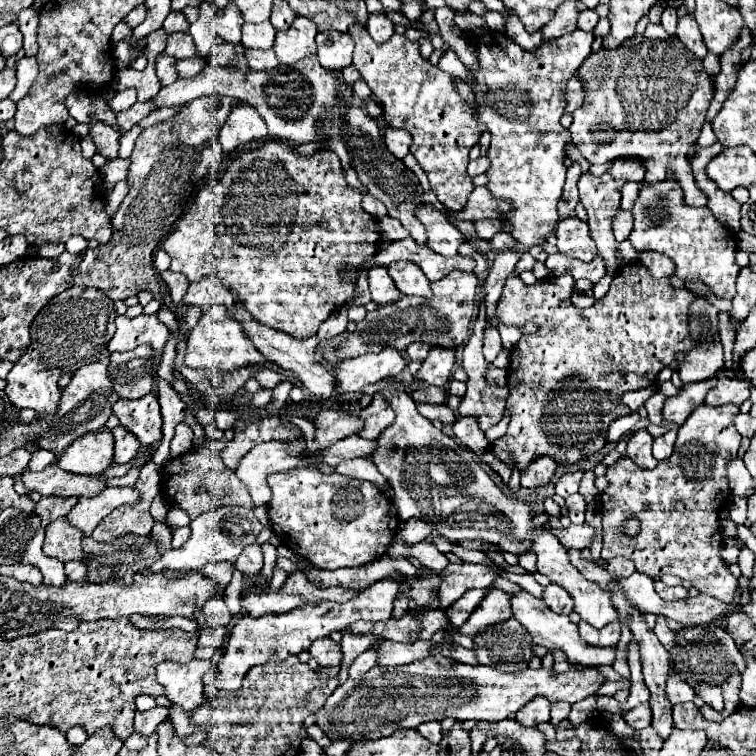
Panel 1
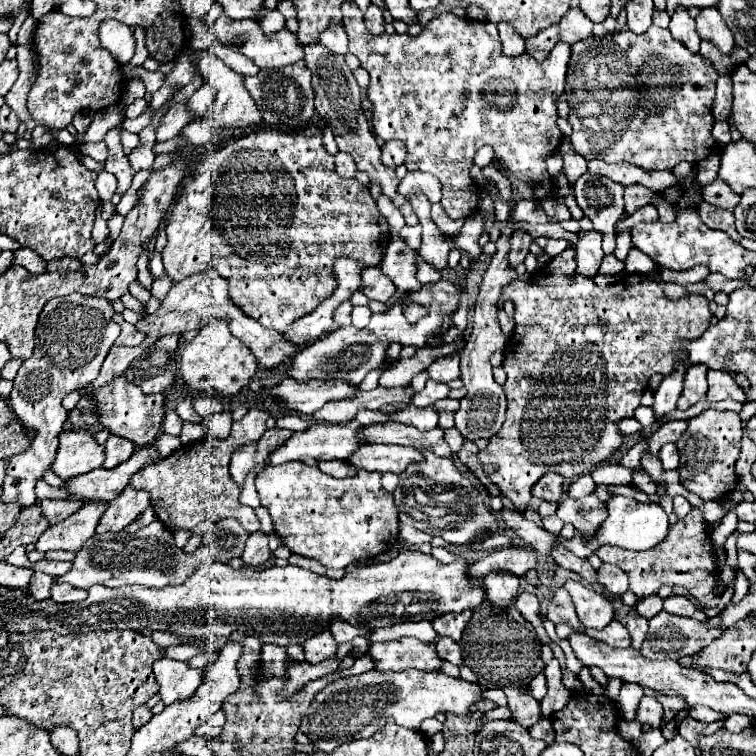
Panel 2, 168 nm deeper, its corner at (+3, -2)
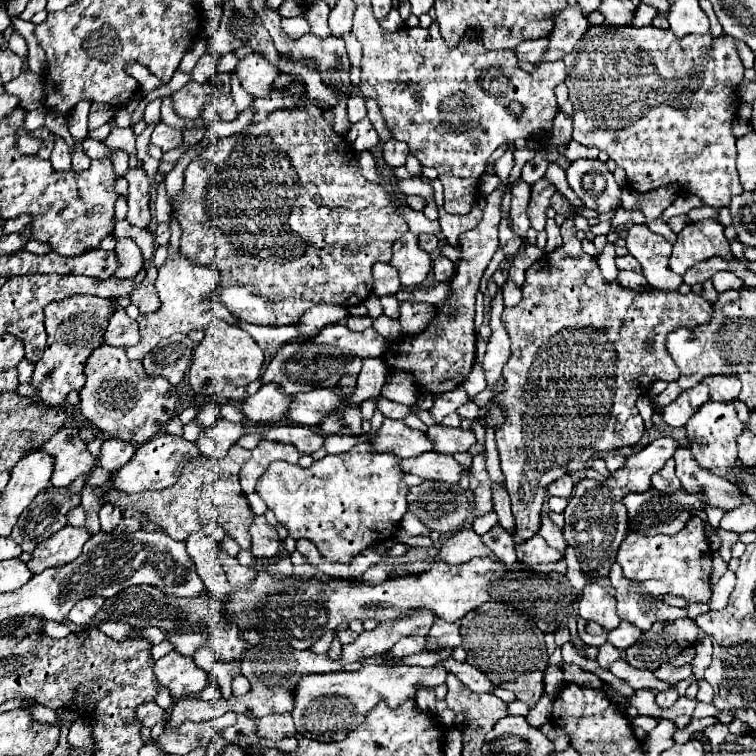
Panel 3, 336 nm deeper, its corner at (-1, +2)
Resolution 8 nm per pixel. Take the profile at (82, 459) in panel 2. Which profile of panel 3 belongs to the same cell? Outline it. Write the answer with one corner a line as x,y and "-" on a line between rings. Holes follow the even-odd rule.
61,428
41,446
41,450
55,456
55,470
51,476
55,488
65,488
75,478
87,474
97,460
87,450
87,442
79,436
79,428

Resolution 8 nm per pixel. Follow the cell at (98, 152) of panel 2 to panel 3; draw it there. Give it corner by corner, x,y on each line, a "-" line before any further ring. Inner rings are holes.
113,150
111,162
113,162
115,174
119,174
119,176
125,174
125,170
127,170
127,160
129,160
129,154
127,154
127,152
123,152
123,150

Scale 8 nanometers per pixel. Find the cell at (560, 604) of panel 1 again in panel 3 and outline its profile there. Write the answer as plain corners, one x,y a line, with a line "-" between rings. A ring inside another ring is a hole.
577,618
577,630
579,630
579,636
581,640
587,644
587,646
601,646
607,642
607,630
601,628
599,624
591,622
591,620
585,620
585,618

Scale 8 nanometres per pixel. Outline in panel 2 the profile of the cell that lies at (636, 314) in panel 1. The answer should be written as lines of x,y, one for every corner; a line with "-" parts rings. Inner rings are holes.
575,264
573,276
559,268
559,274
549,278
537,272
529,280
515,280
503,288
501,298
515,302
515,330
503,352
503,370
507,374
503,390
509,408
501,432
489,438
487,448
479,450
477,458
489,480
513,502
515,510
525,512
531,488
541,476
547,472
565,478
581,476
623,444
617,422
633,416
653,374
667,376
675,368
675,340
699,338
709,328
713,312
705,296
689,294
679,300
667,300
651,278
639,274
627,274
625,280
599,288
591,278
577,276

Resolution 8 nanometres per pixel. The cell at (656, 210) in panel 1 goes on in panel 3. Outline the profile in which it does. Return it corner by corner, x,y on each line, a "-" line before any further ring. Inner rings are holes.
717,220
689,222
677,234
669,266
673,272
685,274
693,264
713,256
719,256
727,262
735,260
729,240
723,236
723,226

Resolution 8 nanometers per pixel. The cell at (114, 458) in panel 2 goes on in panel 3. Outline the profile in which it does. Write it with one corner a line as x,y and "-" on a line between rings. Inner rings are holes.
109,438
103,442
101,446
101,456
99,456
99,466
103,466
105,470
113,472
119,470
121,466
125,466
131,456
135,454
135,444
131,442
123,442
119,438

